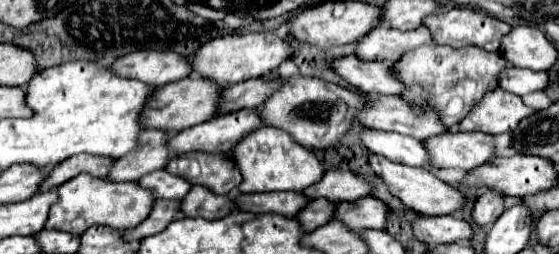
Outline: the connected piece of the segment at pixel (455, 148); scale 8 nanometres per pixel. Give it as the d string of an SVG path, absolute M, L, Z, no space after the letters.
M448 131L446 135L434 135L434 139L426 139L426 151L430 151L430 159L434 159L434 169L460 169L470 171L486 161L490 161L494 153L492 135L486 133L462 133Z

